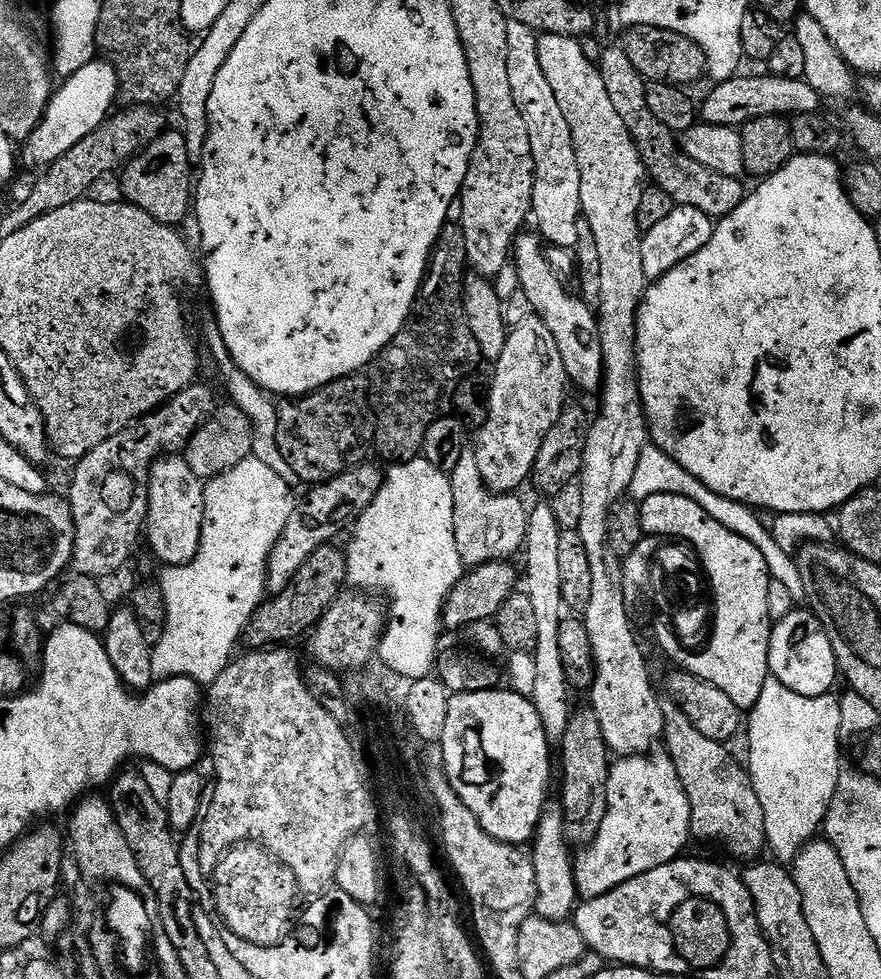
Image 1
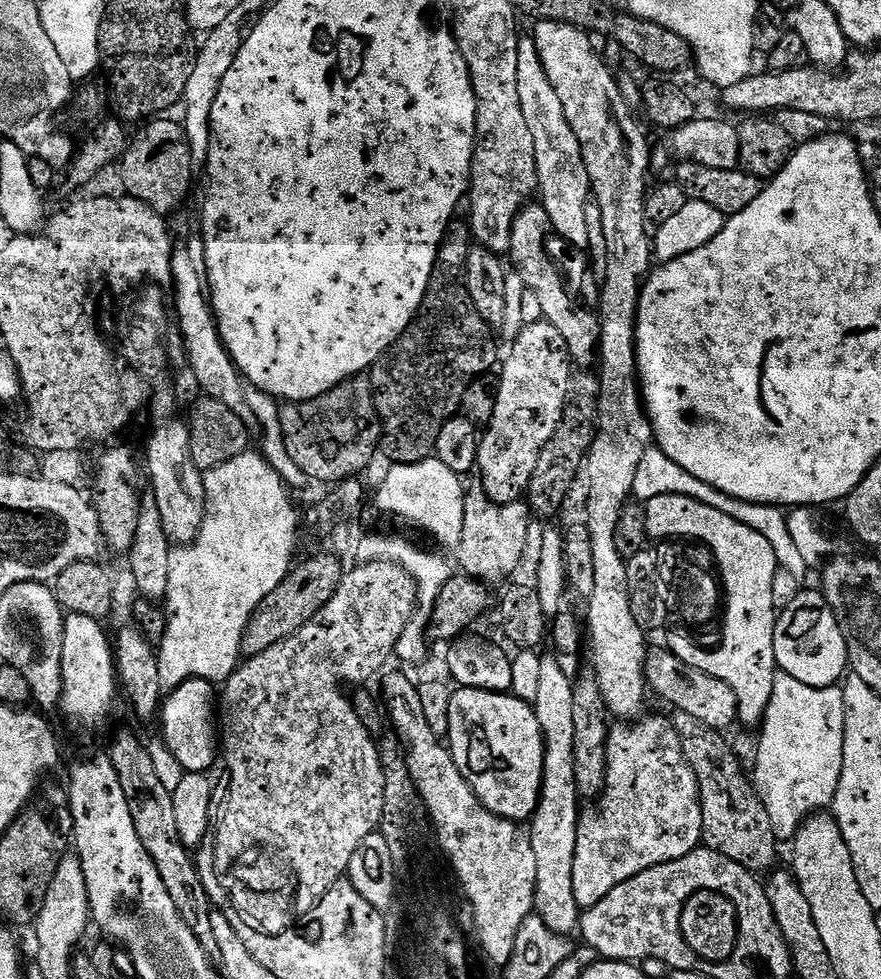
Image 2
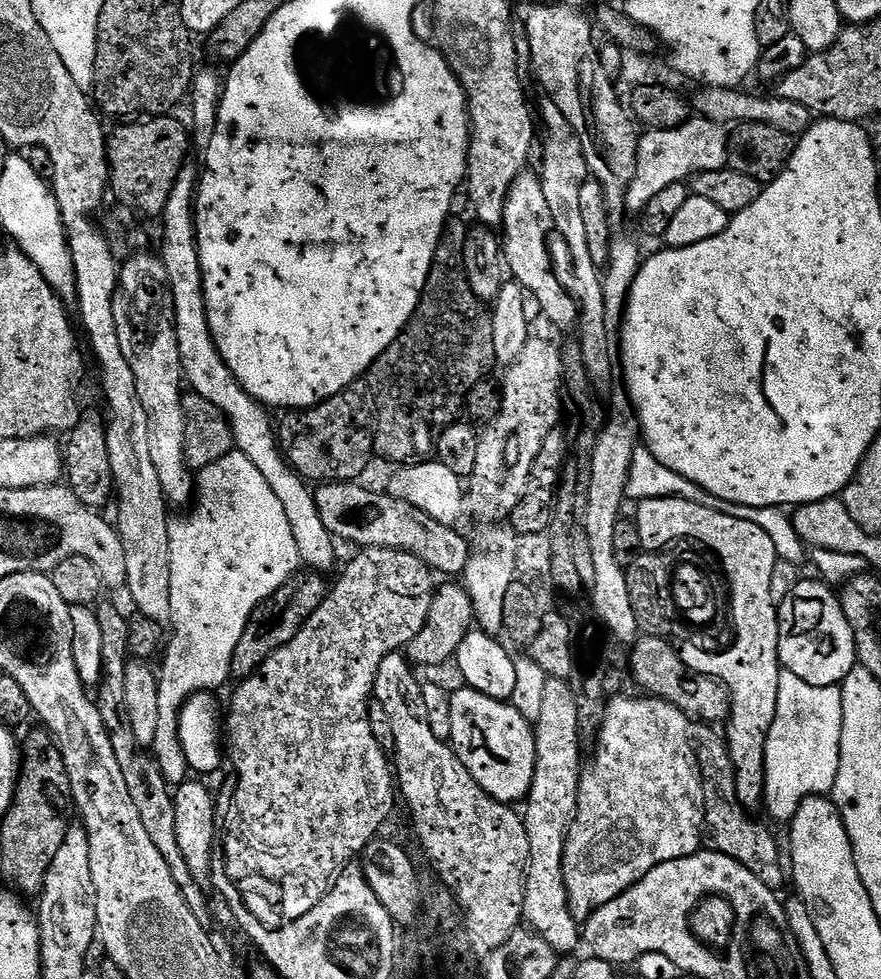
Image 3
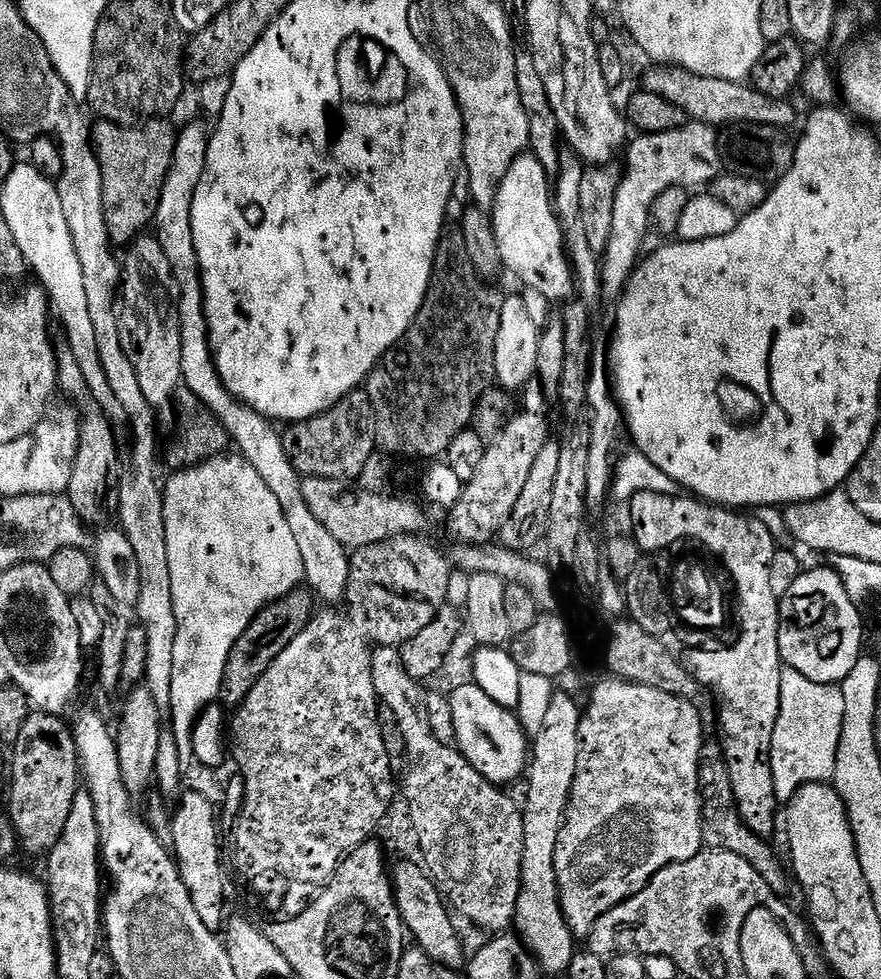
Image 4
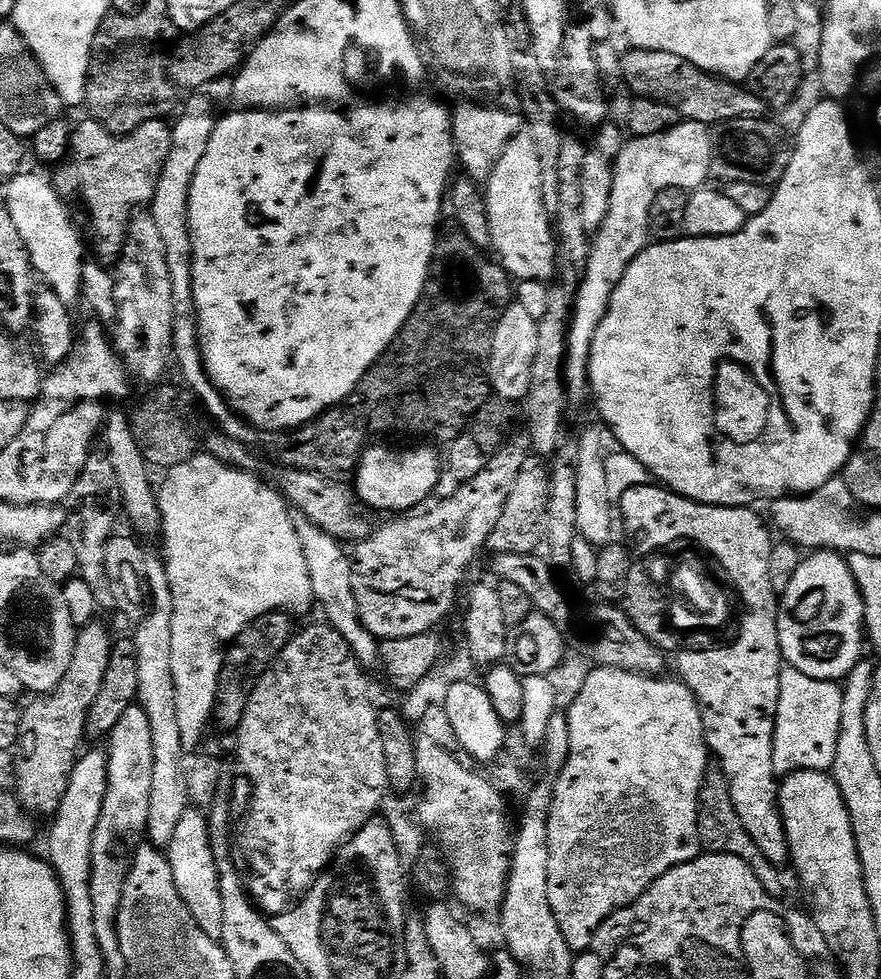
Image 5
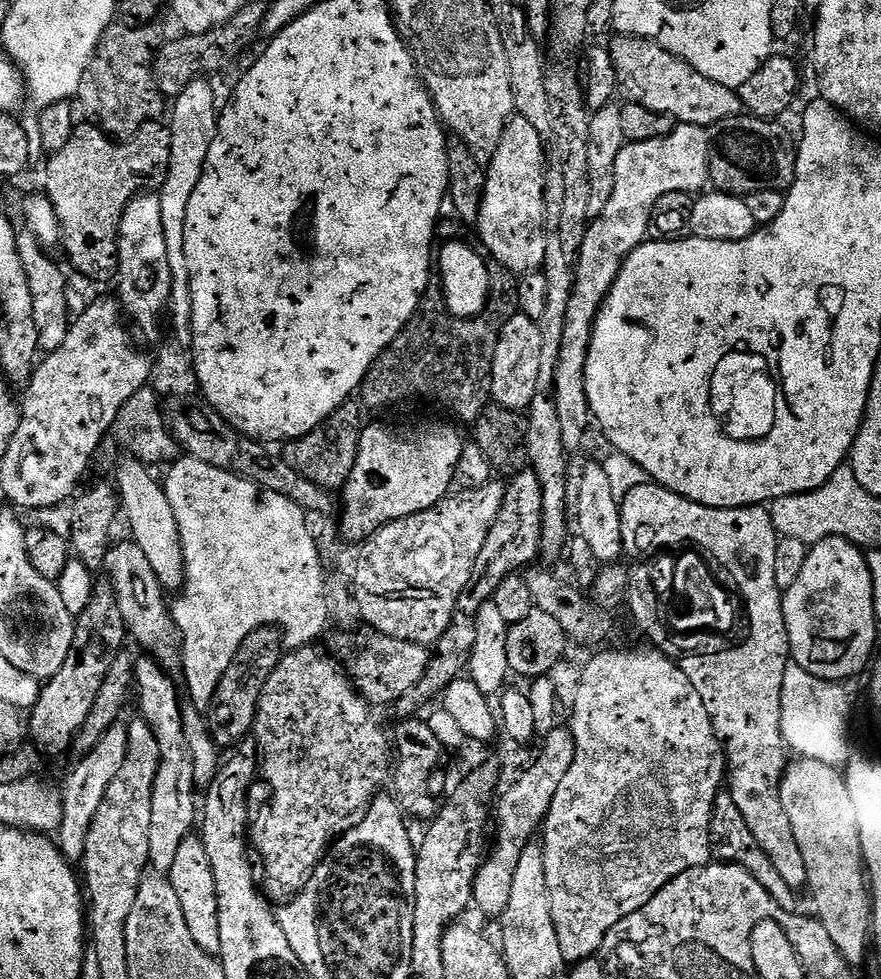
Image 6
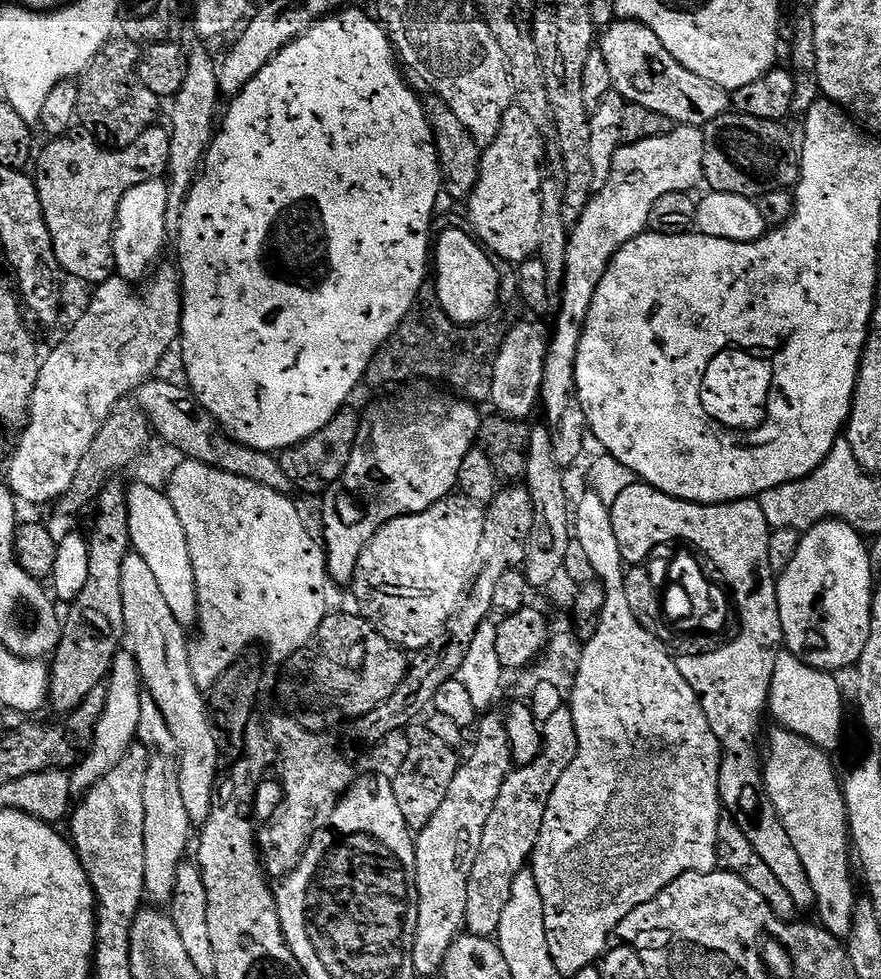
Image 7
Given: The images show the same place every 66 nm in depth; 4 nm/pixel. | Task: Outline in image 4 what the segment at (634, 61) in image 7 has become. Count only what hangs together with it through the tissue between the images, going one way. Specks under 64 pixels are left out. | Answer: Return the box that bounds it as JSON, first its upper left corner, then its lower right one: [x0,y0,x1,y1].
[643,66,796,129]

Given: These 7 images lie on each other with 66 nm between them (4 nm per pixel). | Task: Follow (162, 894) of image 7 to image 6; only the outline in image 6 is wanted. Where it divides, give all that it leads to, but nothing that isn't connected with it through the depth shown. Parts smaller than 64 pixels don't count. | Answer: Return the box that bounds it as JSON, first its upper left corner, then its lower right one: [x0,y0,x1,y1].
[134,658,198,874]

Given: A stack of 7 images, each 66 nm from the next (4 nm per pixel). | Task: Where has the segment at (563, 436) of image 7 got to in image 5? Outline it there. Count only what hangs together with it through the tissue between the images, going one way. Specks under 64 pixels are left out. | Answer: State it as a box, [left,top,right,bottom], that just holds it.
[564,120,714,401]

